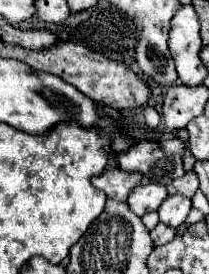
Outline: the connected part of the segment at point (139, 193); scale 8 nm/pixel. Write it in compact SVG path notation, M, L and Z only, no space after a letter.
M139 184L127 196L127 206L137 216L153 212L167 198L163 184Z

